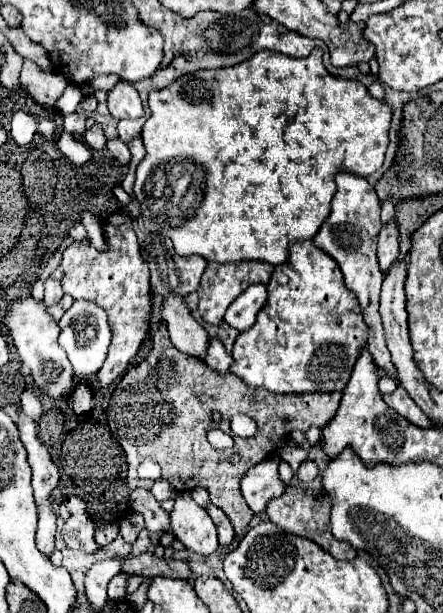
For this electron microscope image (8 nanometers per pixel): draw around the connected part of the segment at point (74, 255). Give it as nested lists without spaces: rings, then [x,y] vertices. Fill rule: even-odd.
[[[124,212],[102,220],[102,232],[108,244],[106,252],[98,252],[90,242],[74,242],[66,248],[60,268],[66,272],[62,278],[64,292],[74,300],[86,298],[96,302],[108,312],[108,322],[112,328],[112,344],[108,358],[98,372],[98,382],[102,386],[112,384],[120,374],[124,374],[128,362],[136,356],[142,340],[150,328],[150,272],[146,260],[140,256],[140,246],[132,230],[132,218]]]

